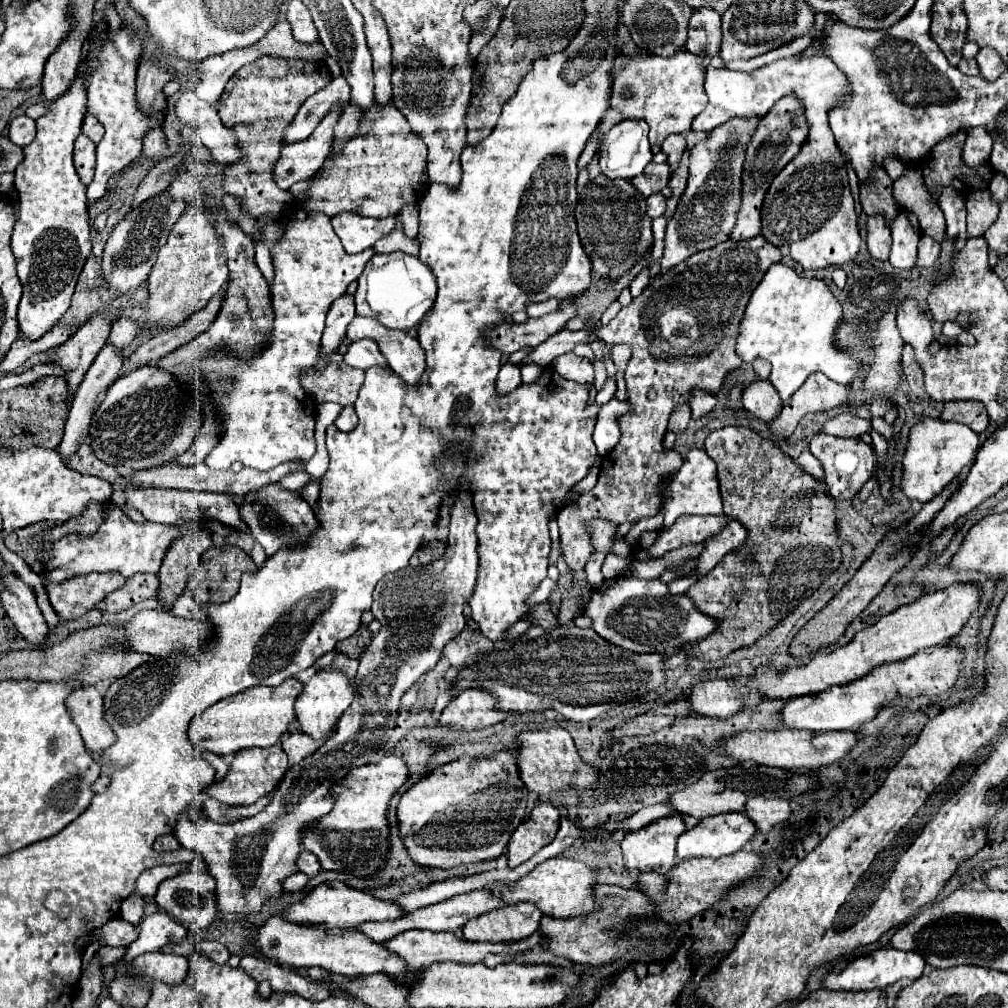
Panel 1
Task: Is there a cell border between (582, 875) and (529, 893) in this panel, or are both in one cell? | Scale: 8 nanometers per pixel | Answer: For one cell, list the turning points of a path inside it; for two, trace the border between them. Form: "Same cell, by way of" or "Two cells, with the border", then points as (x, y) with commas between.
Same cell, by way of (563, 886), (547, 887)

